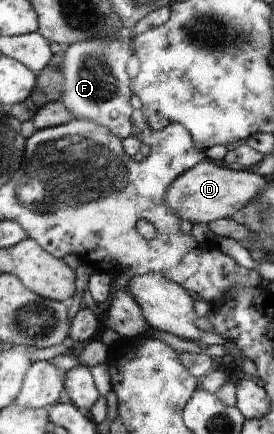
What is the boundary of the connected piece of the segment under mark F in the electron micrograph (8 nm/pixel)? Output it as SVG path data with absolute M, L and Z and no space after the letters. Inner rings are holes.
M93 38L71 44L63 50L61 74L63 96L60 100L75 119L89 120L110 129L121 140L133 134L131 124L131 90L125 74L125 62L133 53L131 40L127 38Z

